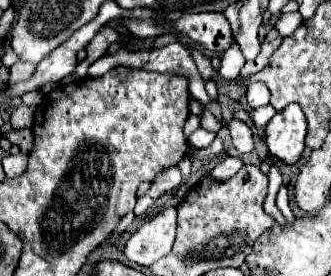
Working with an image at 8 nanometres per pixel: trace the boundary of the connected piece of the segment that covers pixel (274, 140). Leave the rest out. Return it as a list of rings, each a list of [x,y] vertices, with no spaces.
[[[290,104],[286,110],[278,112],[268,124],[266,124],[266,144],[272,158],[294,164],[302,150],[304,150],[304,138],[306,138],[306,118],[300,106]]]

